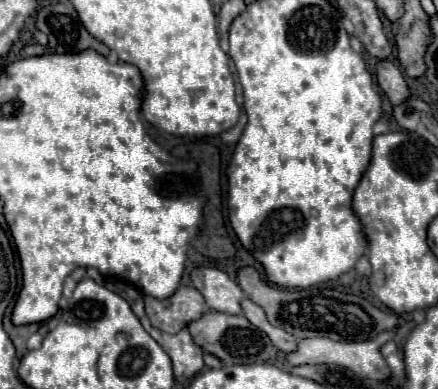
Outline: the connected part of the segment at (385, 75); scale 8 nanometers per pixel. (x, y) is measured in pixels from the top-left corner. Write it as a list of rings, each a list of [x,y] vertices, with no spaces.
[[[390,60],[378,62],[376,78],[378,78],[378,86],[384,90],[384,94],[392,104],[400,104],[408,98],[410,92],[408,92],[408,86],[404,86],[404,76],[402,72],[398,76],[398,66],[392,64]]]

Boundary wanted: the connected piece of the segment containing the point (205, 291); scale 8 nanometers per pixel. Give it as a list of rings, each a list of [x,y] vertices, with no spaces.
[[[198,266],[190,272],[190,280],[194,288],[204,296],[204,302],[210,310],[226,312],[226,314],[240,314],[240,300],[242,290],[234,280],[228,278],[226,272],[216,268]]]

